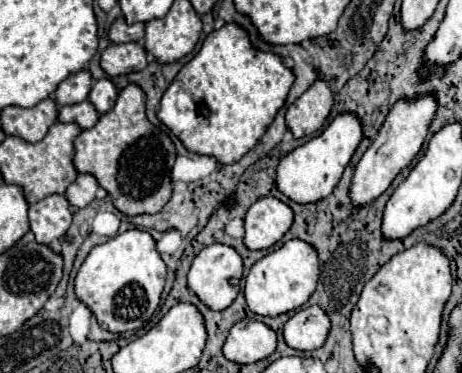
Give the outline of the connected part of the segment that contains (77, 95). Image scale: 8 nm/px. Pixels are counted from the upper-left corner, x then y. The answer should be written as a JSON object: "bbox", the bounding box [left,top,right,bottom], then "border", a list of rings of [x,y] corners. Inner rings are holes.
{"bbox":[53,71,91,105],"border":[[[79,71],[77,75],[69,75],[69,79],[61,81],[57,91],[53,93],[53,99],[57,105],[75,105],[87,99],[91,89],[91,73]]]}

